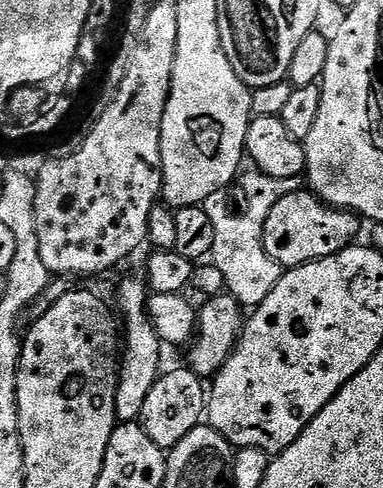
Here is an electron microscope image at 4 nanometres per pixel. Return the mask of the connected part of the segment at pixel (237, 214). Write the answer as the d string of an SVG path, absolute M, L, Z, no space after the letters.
M260 172L252 173L240 177L241 186L239 190L232 192L232 201L227 201L224 193L218 192L208 195L203 202L215 227L210 263L219 268L224 276L226 289L245 308L260 306L283 273L283 268L267 256L262 244L261 226L265 224L271 208L283 196L300 190L303 186L301 178L277 178Z

